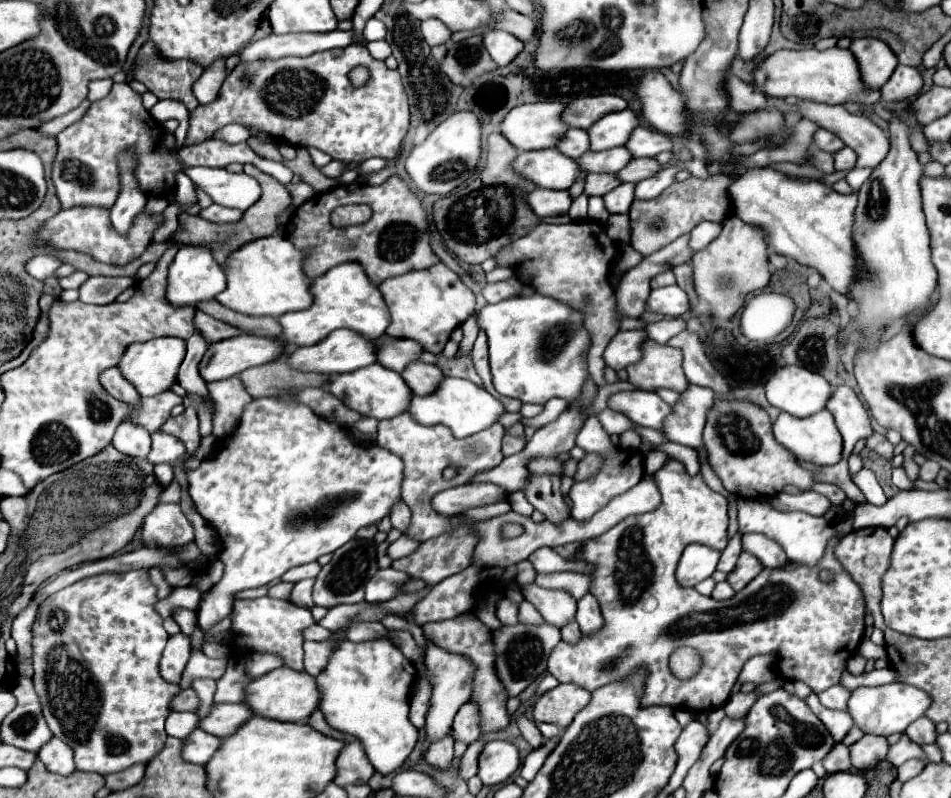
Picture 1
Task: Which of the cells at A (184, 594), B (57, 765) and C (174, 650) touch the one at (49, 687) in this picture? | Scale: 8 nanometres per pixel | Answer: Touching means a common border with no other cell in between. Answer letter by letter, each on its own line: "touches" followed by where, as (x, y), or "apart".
A: touches (157, 610)
B: touches (69, 746)
C: touches (158, 667)

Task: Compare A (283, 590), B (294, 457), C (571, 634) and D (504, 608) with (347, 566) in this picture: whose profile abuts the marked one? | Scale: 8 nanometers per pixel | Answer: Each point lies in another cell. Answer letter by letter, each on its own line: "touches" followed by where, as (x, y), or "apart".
A: apart
B: touches (342, 546)
C: apart
D: apart

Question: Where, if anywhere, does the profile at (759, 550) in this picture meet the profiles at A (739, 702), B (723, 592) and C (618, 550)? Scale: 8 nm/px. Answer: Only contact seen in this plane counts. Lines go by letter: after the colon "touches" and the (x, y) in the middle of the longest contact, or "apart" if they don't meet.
A: apart
B: apart
C: touches (778, 568)

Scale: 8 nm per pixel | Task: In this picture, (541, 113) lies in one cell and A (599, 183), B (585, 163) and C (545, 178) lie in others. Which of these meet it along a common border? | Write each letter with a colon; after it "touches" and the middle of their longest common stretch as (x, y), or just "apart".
A: apart
B: apart
C: touches (536, 149)

